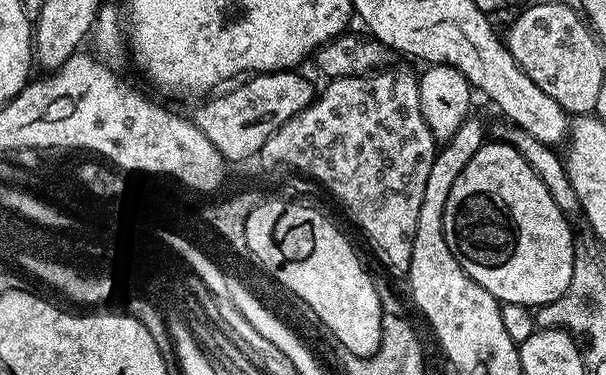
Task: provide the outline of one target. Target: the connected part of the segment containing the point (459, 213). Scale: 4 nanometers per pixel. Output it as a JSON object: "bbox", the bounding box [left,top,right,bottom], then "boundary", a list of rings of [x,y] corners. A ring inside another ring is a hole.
{"bbox":[444,142,578,306],"boundary":[[[485,142],[470,158],[466,170],[454,182],[444,211],[446,246],[454,254],[464,273],[480,284],[501,305],[510,303],[525,306],[550,304],[568,295],[578,249],[572,245],[569,217],[555,205],[550,190],[542,182],[513,144]]]}

